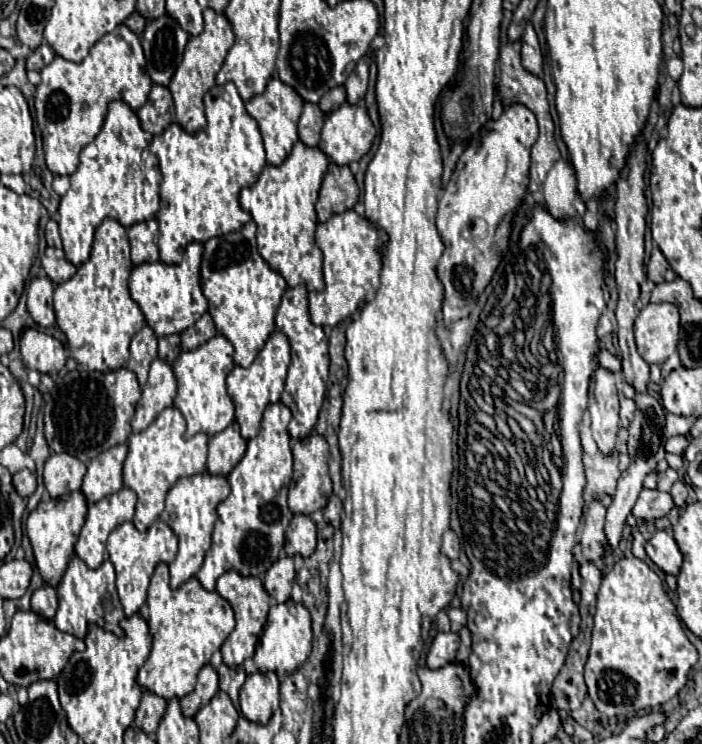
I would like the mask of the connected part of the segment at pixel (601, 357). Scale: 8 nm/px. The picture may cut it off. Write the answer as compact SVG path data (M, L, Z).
M599 350L597 360L600 366L607 368L614 373L618 373L621 371L621 361L606 350Z

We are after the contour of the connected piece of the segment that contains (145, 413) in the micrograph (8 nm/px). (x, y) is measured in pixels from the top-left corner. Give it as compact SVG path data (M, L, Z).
M155 358L155 362L151 362L149 380L141 390L141 400L137 402L131 420L133 432L145 430L157 418L159 410L173 404L175 394L177 394L177 380L173 368L163 358Z

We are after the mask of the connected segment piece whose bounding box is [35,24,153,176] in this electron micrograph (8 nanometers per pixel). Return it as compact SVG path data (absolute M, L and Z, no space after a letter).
M119 24L113 32L105 34L79 64L55 56L55 60L41 70L41 84L35 94L35 112L43 132L47 168L61 176L73 174L81 150L95 140L103 126L107 104L111 100L123 100L133 110L139 110L143 102L147 102L151 84L141 40L125 24Z

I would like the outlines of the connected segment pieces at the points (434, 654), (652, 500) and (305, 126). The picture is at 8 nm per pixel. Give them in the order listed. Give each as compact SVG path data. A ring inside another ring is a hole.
M439 632L433 638L431 648L427 652L427 668L437 670L437 668L443 668L449 662L453 662L457 646L459 646L457 640L459 640L459 636L453 632Z
M641 490L633 506L633 514L645 520L657 520L657 518L667 516L673 506L675 504L673 504L671 494L659 492L659 490Z
M305 102L303 114L301 114L301 120L299 120L299 138L307 146L317 146L319 144L319 132L321 132L323 120L325 120L325 114L321 112L319 104Z

